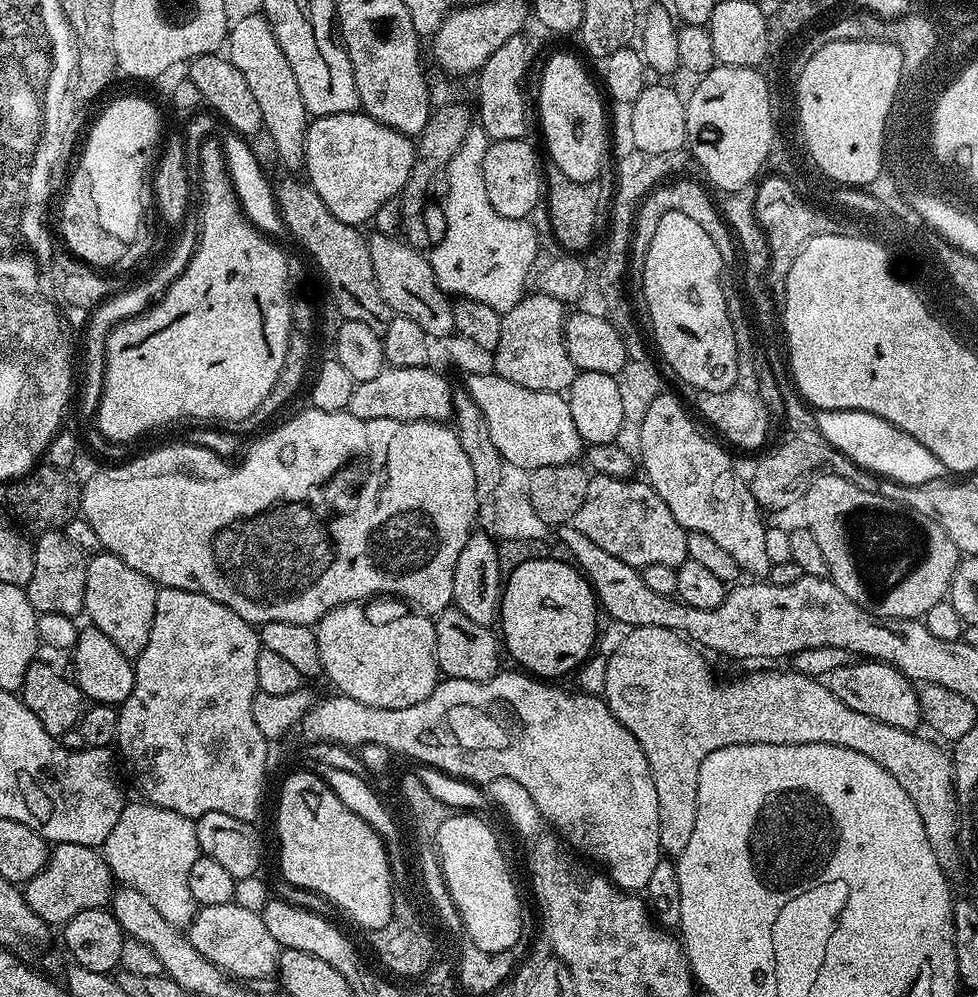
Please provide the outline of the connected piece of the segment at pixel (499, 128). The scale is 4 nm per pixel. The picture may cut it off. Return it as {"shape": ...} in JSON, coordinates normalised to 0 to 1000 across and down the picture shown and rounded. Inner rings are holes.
{"shape":[[[535,35],[524,36],[491,67],[487,80],[487,112],[490,127],[495,129],[500,141],[505,140],[535,140],[540,132],[540,108],[536,105],[536,75],[540,72],[540,44]]]}

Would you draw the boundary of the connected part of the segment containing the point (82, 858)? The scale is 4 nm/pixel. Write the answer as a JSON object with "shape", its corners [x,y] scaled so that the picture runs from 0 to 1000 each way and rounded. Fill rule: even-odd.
{"shape":[[[59,847],[49,856],[47,869],[35,877],[22,894],[31,913],[50,929],[64,929],[84,913],[107,910],[115,902],[117,880],[110,866],[98,851],[79,847]]]}

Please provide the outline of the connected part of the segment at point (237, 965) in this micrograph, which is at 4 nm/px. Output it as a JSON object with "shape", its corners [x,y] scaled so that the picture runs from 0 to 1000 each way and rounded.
{"shape":[[[240,905],[227,909],[201,910],[190,938],[198,953],[207,957],[207,961],[219,965],[219,969],[238,981],[246,984],[270,983],[273,979],[283,978],[288,952],[272,934],[272,925],[268,925],[265,914],[248,912]]]}

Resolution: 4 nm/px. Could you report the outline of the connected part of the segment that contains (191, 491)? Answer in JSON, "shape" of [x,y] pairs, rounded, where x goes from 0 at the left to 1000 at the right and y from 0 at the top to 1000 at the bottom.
{"shape":[[[318,407],[312,409],[312,413],[307,413],[304,417],[297,418],[287,429],[282,429],[275,437],[268,438],[267,441],[255,451],[254,458],[252,458],[242,469],[240,466],[240,468],[227,479],[208,481],[201,477],[187,477],[186,475],[166,475],[162,479],[121,479],[118,475],[110,474],[109,477],[108,474],[102,473],[99,477],[92,478],[90,482],[87,480],[82,490],[82,514],[84,515],[84,520],[88,524],[92,524],[92,528],[96,528],[97,534],[100,536],[100,544],[105,553],[112,554],[115,557],[125,560],[125,564],[129,564],[129,568],[137,568],[137,572],[149,576],[149,580],[153,580],[156,586],[164,590],[181,590],[182,592],[190,592],[191,594],[206,594],[207,596],[211,596],[215,600],[219,600],[219,604],[227,604],[227,608],[239,612],[239,616],[243,616],[243,620],[247,620],[253,626],[259,628],[265,628],[272,624],[305,624],[306,626],[322,628],[337,612],[342,612],[351,606],[372,604],[375,598],[384,598],[388,594],[398,594],[401,598],[410,598],[411,601],[418,602],[421,606],[426,606],[426,608],[429,609],[426,611],[434,616],[449,616],[453,614],[455,610],[462,606],[464,568],[468,568],[468,556],[472,556],[472,548],[476,548],[479,539],[483,537],[485,533],[485,527],[483,527],[483,525],[488,525],[489,515],[491,513],[489,499],[487,498],[485,467],[481,467],[481,459],[472,447],[470,434],[466,432],[465,428],[459,427],[457,424],[449,421],[396,421],[395,419],[371,421],[370,419],[362,419],[355,411],[350,413],[334,413],[333,411],[325,411]]]}

